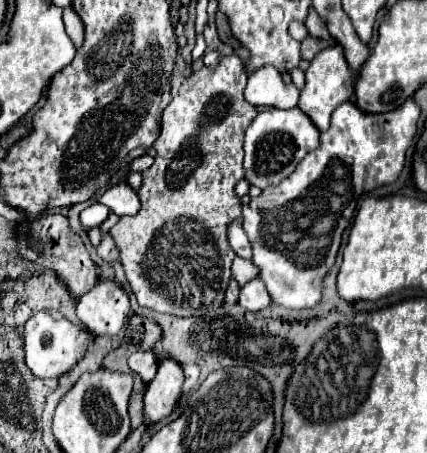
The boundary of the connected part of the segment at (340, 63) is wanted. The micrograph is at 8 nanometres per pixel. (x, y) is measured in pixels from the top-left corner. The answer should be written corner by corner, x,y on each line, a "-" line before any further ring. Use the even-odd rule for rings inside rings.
332,44
332,46
324,48
322,52
318,52
314,56
314,60
310,62
310,66
306,70
306,84
300,90
298,108
304,114
308,114
308,118
314,122
314,126
320,132
324,132
330,126
330,116
332,116
334,108
348,102
352,94
354,94
354,78
352,78
348,62
344,58
344,50
340,50
340,46
336,46
336,44

